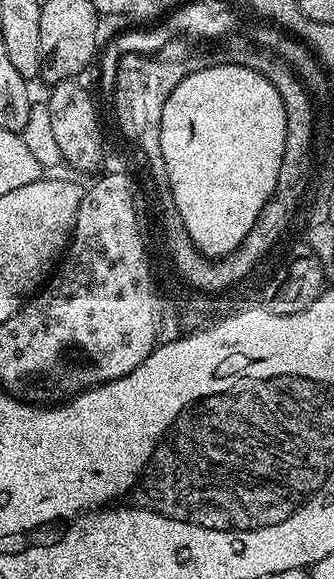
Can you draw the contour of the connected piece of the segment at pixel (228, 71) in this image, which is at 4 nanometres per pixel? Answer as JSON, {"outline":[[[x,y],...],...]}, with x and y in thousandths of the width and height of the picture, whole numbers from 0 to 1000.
{"outline":[[[644,109],[629,117],[587,121],[587,128],[563,128],[515,162],[503,162],[503,176],[491,176],[491,197],[479,204],[479,259],[491,269],[491,285],[500,287],[500,311],[509,316],[515,342],[524,344],[539,377],[548,378],[551,397],[584,425],[584,432],[620,446],[656,446],[695,440],[710,427],[731,418],[734,408],[757,394],[772,371],[790,363],[808,340],[829,332],[829,302],[838,297],[841,276],[853,259],[856,204],[853,187],[826,149],[793,131],[760,119],[725,112]]]}

